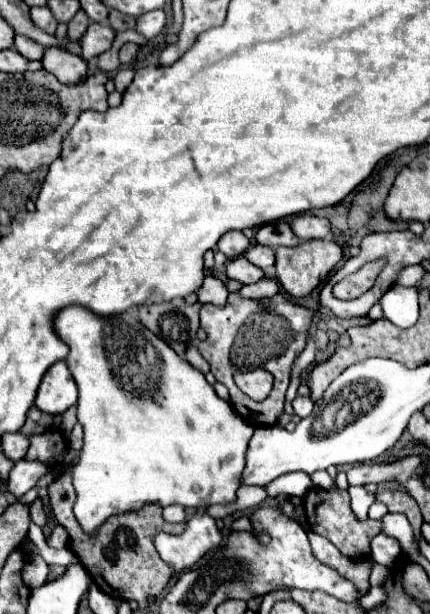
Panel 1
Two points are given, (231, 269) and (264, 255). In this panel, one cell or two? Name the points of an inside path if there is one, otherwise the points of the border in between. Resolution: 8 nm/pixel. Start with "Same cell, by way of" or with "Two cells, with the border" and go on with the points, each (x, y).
Two cells, with the border (244, 255), (252, 264), (255, 264), (256, 266), (258, 266), (258, 268), (261, 268), (267, 275)

